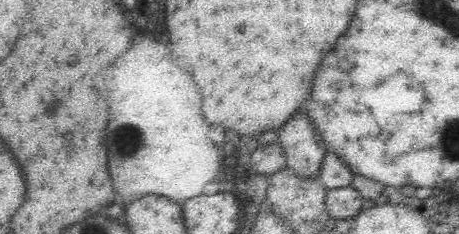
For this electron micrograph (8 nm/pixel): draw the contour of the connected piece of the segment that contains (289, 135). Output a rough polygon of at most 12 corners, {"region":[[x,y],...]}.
{"region":[[298,112],[278,130],[287,168],[318,177],[327,148]]}

